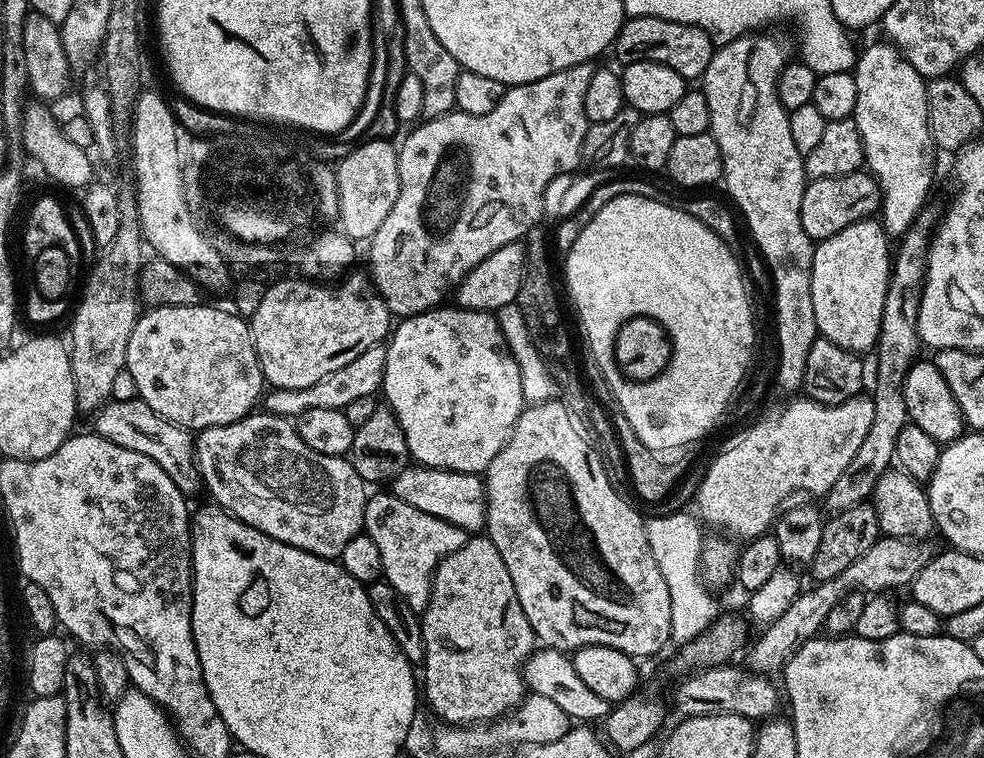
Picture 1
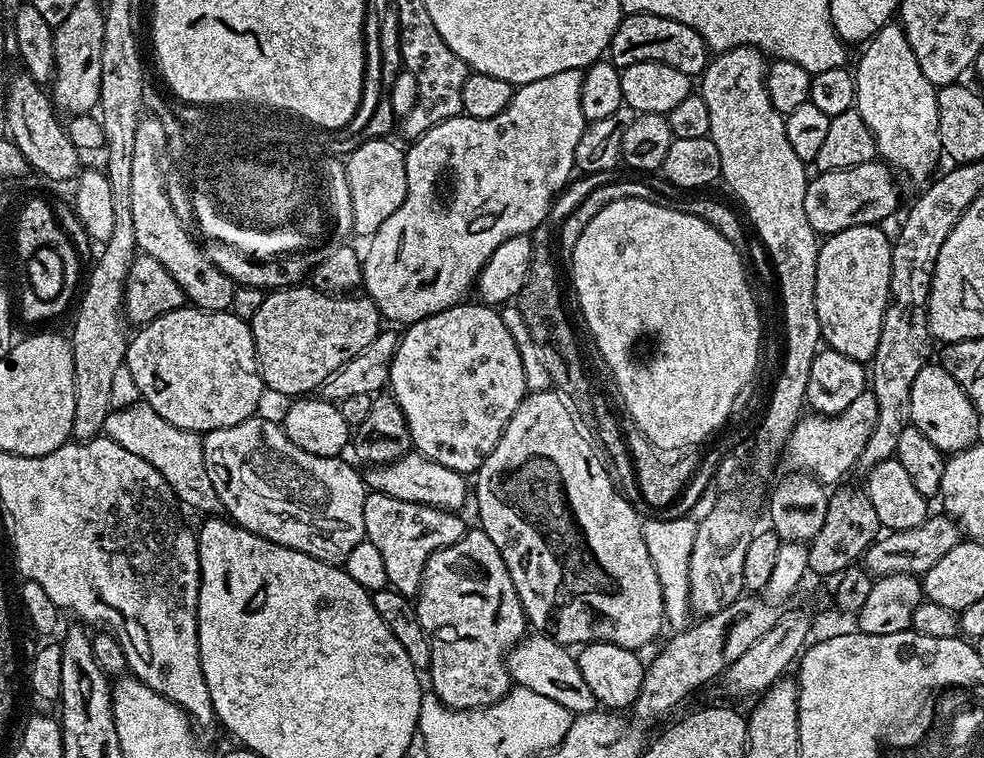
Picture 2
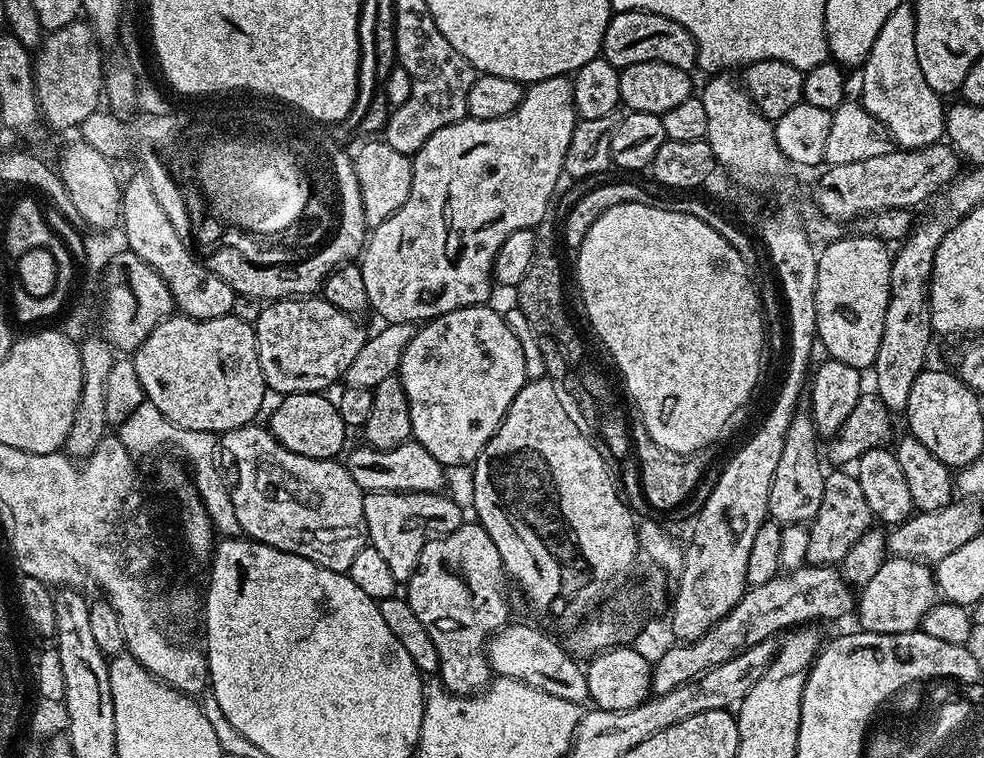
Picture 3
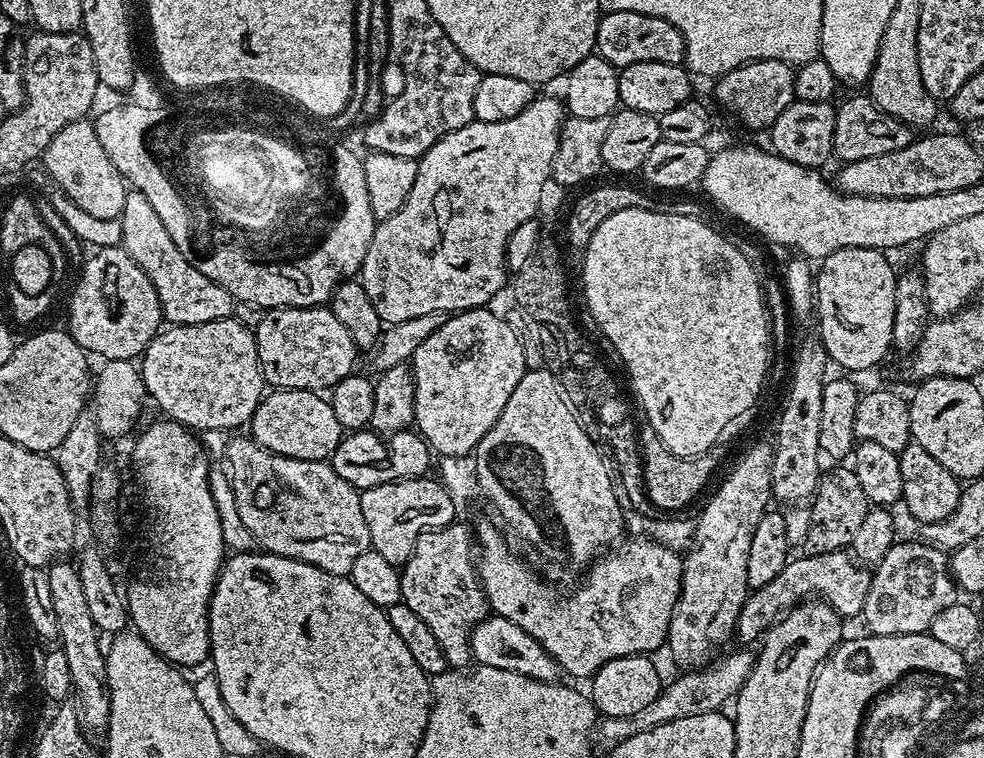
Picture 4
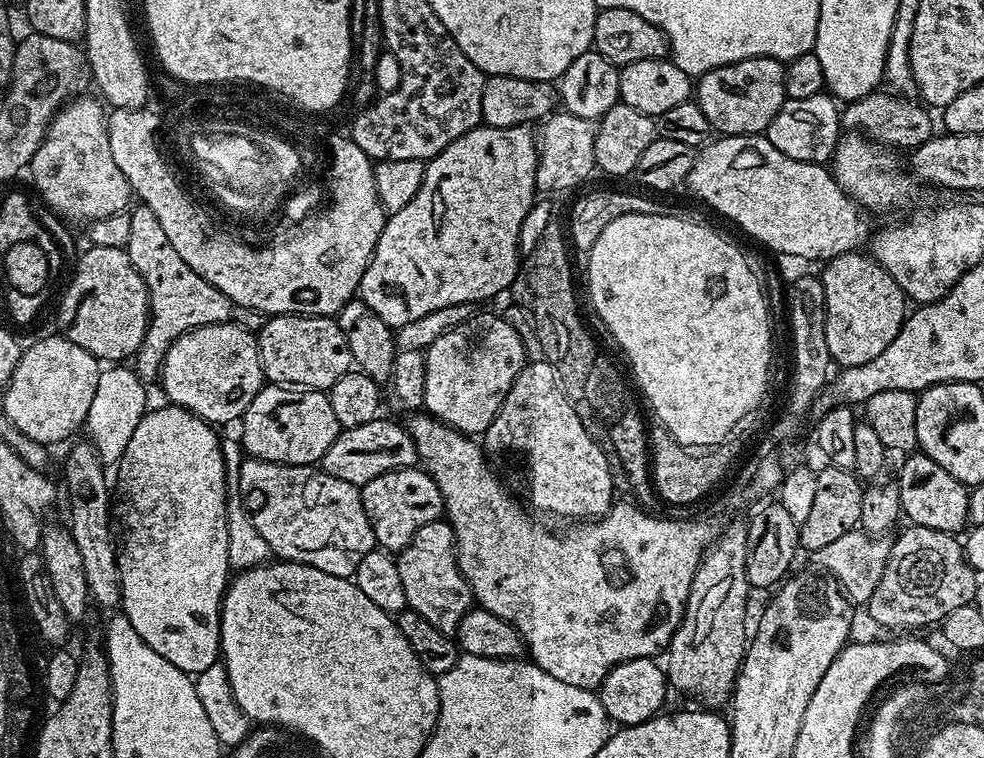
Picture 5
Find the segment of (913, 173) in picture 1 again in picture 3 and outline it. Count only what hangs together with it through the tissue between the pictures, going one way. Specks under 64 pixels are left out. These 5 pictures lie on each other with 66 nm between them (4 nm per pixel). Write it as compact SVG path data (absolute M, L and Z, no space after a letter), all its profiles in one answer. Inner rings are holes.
M901 2L898 10L894 10L886 22L882 22L882 30L878 30L878 38L874 38L874 46L870 46L870 54L859 69L859 103L888 129L893 145L904 150L925 148L945 139L946 104L940 101L943 100L941 93L935 92L930 82L926 82L922 66L918 66L918 46L914 46L915 29L915 7L911 3Z

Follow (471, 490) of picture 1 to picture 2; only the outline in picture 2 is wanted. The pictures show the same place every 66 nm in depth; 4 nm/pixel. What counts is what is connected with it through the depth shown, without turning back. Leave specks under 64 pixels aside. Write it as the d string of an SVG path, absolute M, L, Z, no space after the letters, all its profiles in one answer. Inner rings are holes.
M413 450L407 456L389 464L373 464L363 473L365 485L371 491L381 492L390 498L402 498L402 502L418 502L435 508L460 510L470 500L470 484L461 473L450 470Z

